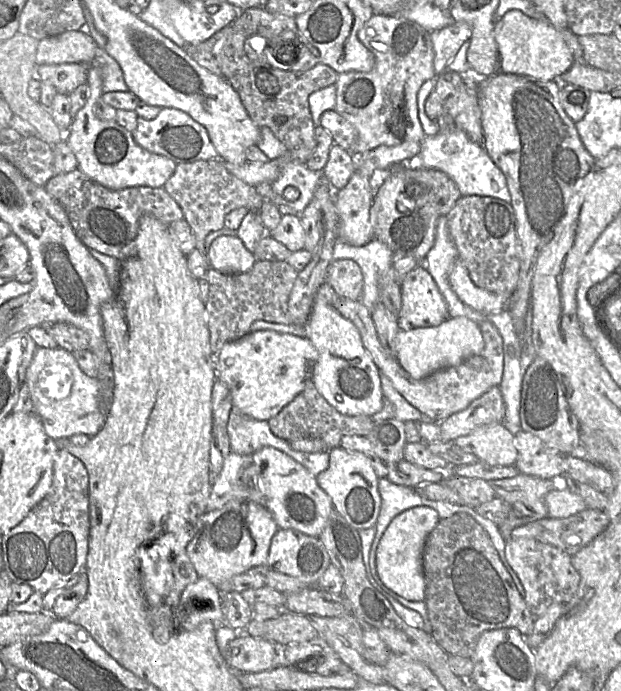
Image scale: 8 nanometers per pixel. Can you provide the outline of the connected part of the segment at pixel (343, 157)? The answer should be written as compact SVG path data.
M333 143L327 163L322 170L323 178L330 183L334 190L340 190L346 186L356 169L356 156Z

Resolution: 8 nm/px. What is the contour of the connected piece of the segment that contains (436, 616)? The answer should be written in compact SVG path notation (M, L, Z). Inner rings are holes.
M458 512L439 520L425 539L422 568L430 634L448 655L471 658L479 636L488 630L516 628L524 637L531 634L535 617L524 596L518 592L488 533L469 514Z

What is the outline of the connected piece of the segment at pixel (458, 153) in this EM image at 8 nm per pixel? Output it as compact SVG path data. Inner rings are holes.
M438 132L434 136L425 136L420 145L416 162L422 167L437 169L448 175L458 187L461 196L488 196L511 202L504 174L487 154L482 143L473 142L465 132Z

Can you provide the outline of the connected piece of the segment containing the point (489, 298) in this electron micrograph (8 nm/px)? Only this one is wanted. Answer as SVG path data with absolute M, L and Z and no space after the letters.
M460 260L455 263L449 274L449 283L461 302L482 313L495 314L507 309L512 295L498 294L477 287Z

